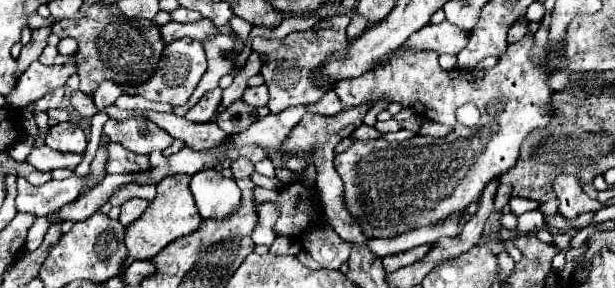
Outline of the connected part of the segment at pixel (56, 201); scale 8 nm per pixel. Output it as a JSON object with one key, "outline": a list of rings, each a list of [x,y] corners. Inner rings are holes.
{"outline":[[[71,176],[67,180],[49,180],[43,186],[31,186],[25,178],[17,178],[17,212],[33,216],[53,214],[53,210],[73,202],[87,178]]]}

